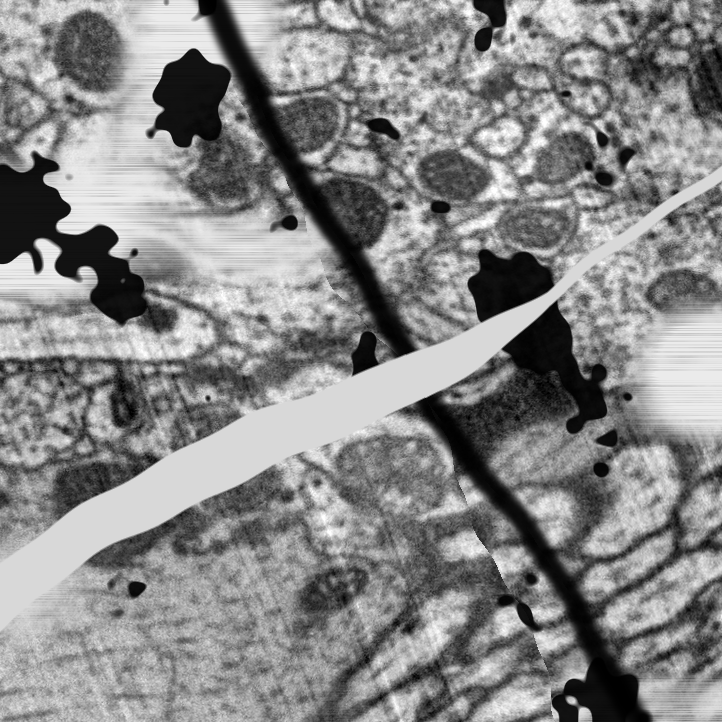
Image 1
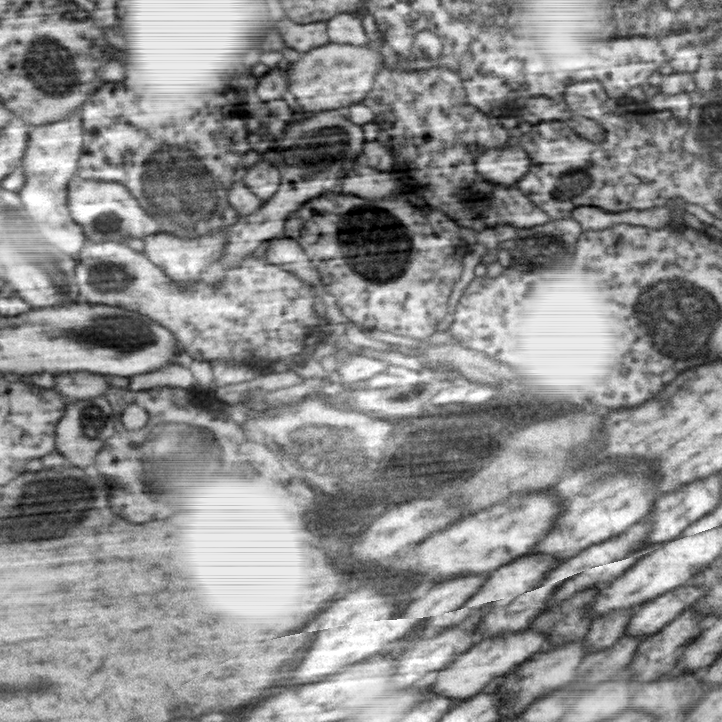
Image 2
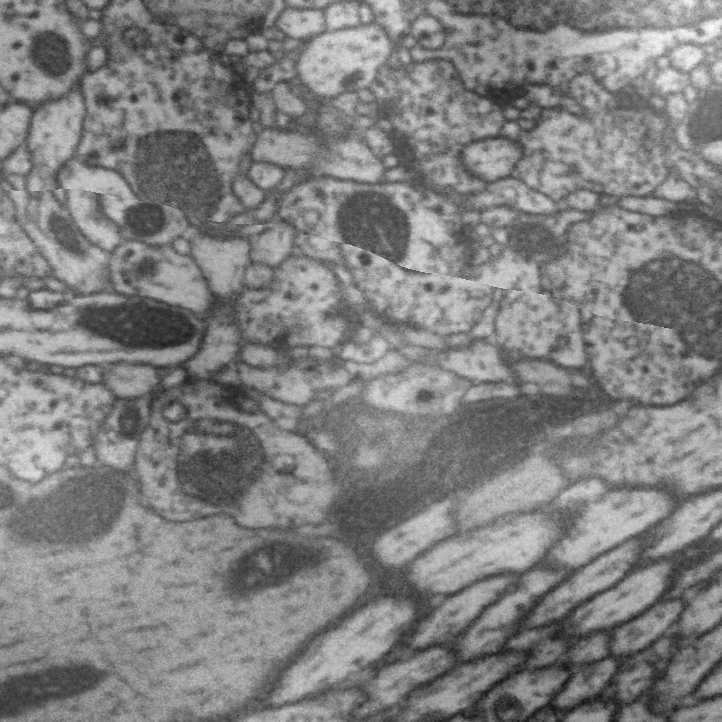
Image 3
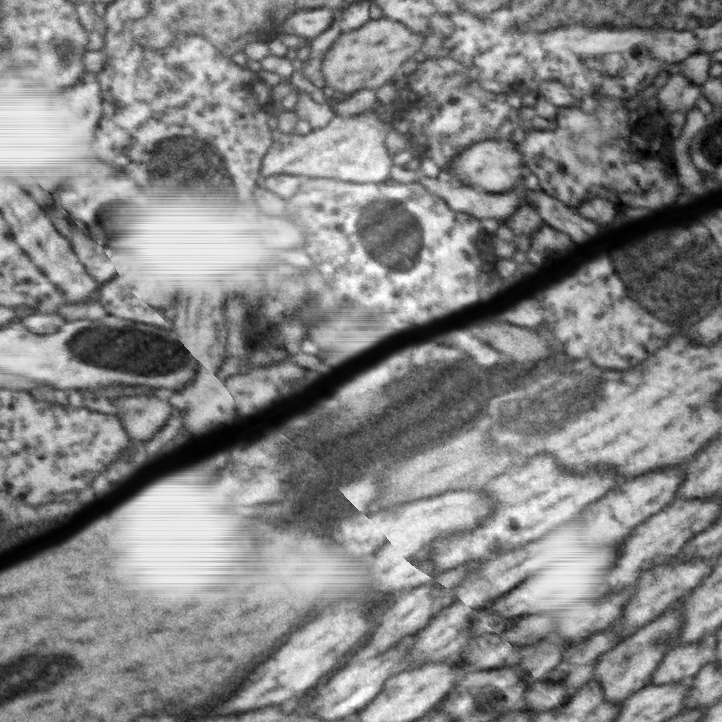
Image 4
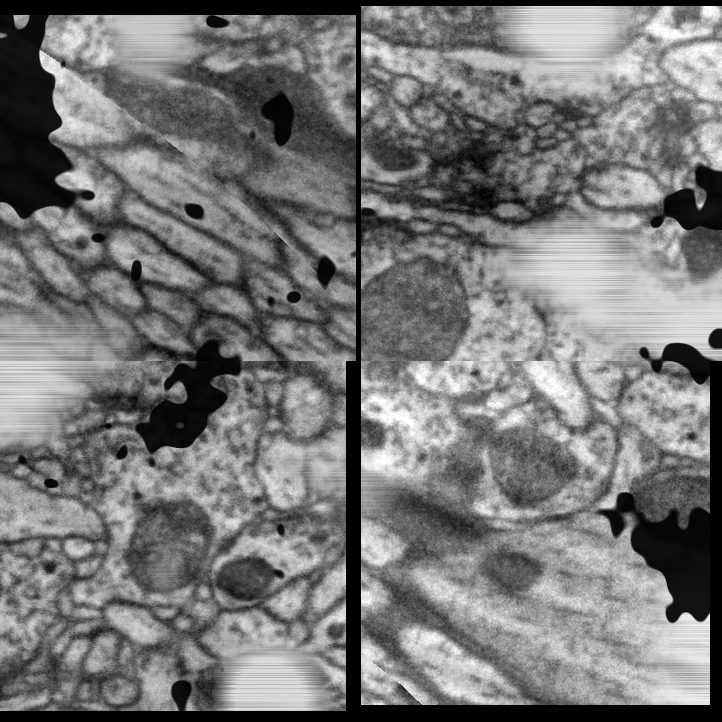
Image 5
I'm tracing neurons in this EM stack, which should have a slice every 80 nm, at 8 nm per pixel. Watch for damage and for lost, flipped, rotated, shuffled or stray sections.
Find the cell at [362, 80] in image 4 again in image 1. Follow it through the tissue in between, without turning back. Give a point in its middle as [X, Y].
[296, 61]

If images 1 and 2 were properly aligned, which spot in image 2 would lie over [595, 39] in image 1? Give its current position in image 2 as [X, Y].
[602, 76]

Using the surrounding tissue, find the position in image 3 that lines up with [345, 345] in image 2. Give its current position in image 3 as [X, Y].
[385, 341]

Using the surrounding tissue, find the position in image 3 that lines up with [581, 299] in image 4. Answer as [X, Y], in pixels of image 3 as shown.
[627, 342]

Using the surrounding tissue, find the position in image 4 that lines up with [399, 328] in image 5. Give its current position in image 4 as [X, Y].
[675, 268]

